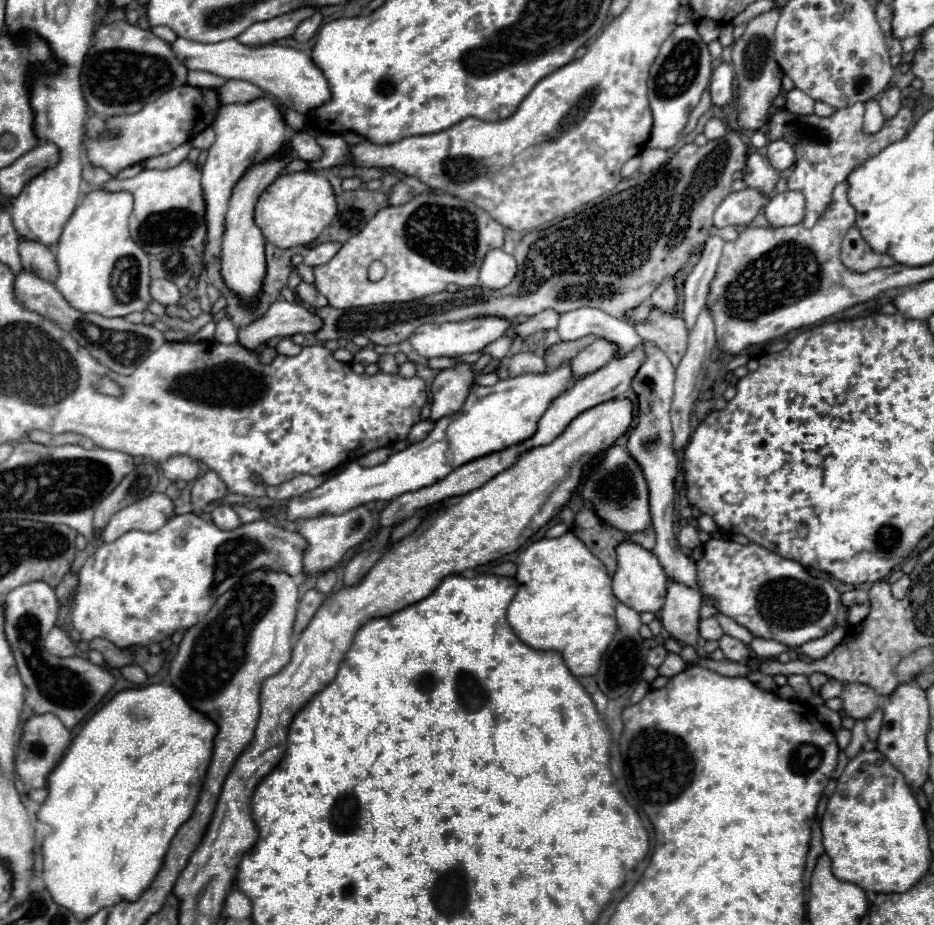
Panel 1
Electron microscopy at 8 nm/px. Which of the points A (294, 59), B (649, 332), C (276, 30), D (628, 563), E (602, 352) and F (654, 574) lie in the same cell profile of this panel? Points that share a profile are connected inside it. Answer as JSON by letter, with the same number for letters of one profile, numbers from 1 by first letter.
{"A":1,"B":2,"C":3,"D":4,"E":5,"F":4}

